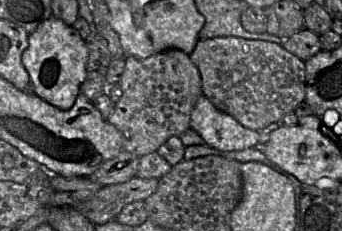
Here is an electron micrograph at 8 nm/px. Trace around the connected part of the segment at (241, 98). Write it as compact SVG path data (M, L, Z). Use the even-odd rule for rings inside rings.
M222 36L199 39L189 55L201 76L202 95L246 128L261 131L305 102L305 61L279 44Z

